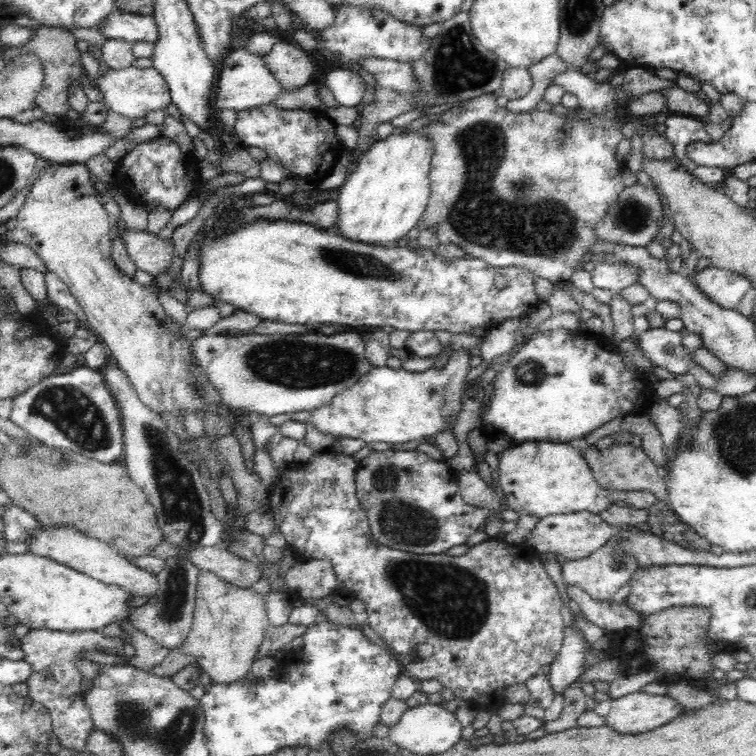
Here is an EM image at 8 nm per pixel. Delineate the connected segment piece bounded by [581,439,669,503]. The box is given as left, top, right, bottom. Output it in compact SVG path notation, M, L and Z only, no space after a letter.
M624 439L621 444L614 447L607 447L602 450L598 450L594 446L586 447L582 448L581 453L590 465L599 485L606 487L609 492L646 490L652 492L659 501L669 502L669 493L666 482L662 480L660 468L657 464L654 464L648 454L642 450L642 447L634 447Z

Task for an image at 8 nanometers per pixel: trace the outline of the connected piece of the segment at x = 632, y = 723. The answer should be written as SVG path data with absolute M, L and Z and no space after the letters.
M644 691L633 692L622 698L611 700L611 711L605 716L605 725L620 734L642 734L672 722L681 714L681 708L682 705L667 694L652 695Z

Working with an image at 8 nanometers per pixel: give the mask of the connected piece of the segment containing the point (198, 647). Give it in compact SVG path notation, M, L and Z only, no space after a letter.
M198 572L193 626L179 648L184 654L195 658L211 683L232 684L251 676L252 662L259 659L258 650L271 626L265 598L266 595L260 595L252 588L238 588L224 582L214 572Z

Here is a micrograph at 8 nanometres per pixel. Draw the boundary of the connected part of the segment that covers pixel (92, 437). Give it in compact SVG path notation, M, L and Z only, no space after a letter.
M86 366L71 372L60 370L47 376L12 402L9 419L42 444L81 453L100 462L120 460L124 439L120 411L100 370Z

